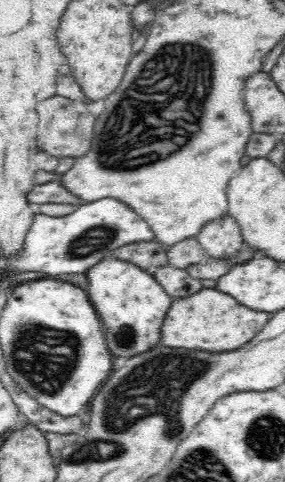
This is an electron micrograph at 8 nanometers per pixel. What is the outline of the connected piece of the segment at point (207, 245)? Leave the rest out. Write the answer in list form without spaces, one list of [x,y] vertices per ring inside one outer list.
[[[228,214],[205,223],[195,237],[209,259],[237,256],[244,244],[237,221]]]

